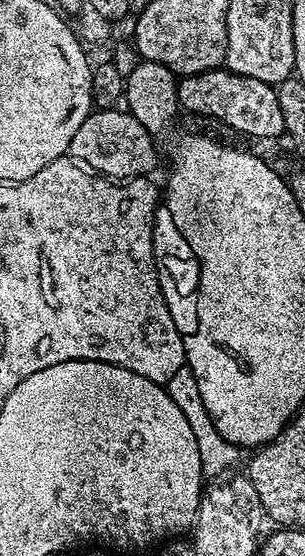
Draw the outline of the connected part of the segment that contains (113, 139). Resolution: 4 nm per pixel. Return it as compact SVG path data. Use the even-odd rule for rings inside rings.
M120 107L96 109L88 114L86 123L82 123L82 127L78 127L74 139L70 139L67 156L105 179L111 179L117 183L127 183L133 177L151 174L151 169L156 165L156 149L152 146L152 141L154 141L153 134L148 133L146 127L142 127L142 123L138 123L138 119L134 119L132 113Z

